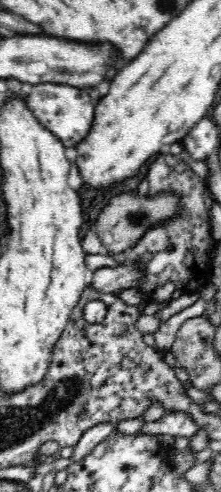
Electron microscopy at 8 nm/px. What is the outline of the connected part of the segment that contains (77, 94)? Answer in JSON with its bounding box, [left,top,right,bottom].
[23,83,95,148]

